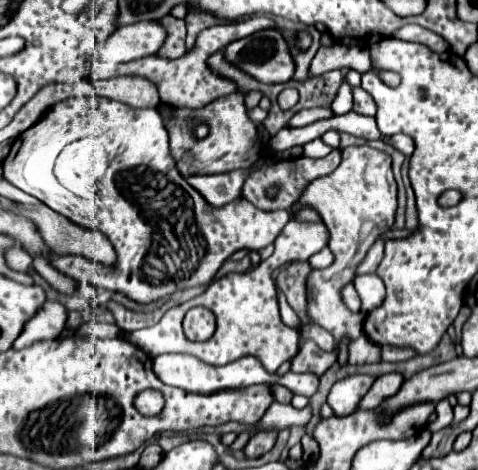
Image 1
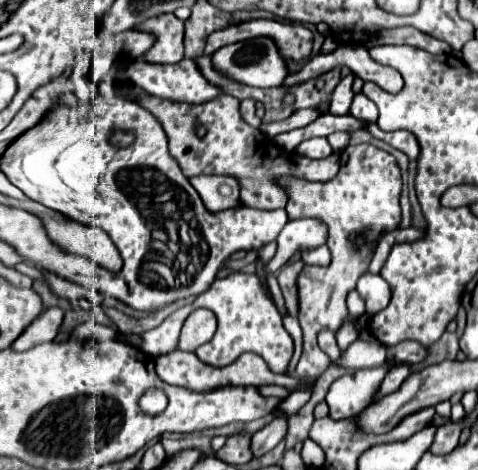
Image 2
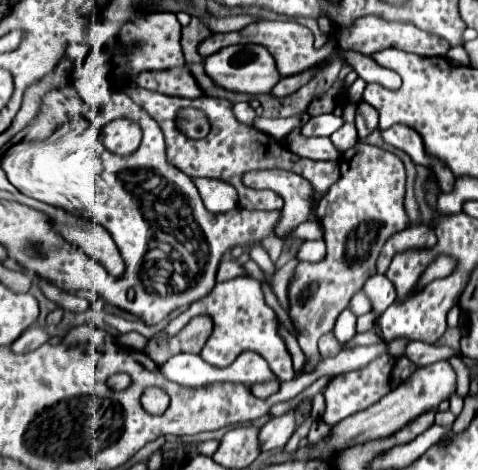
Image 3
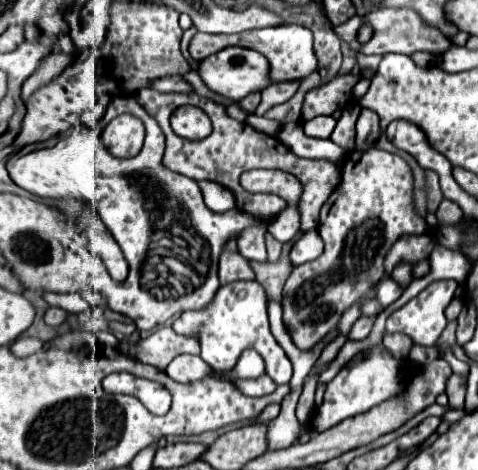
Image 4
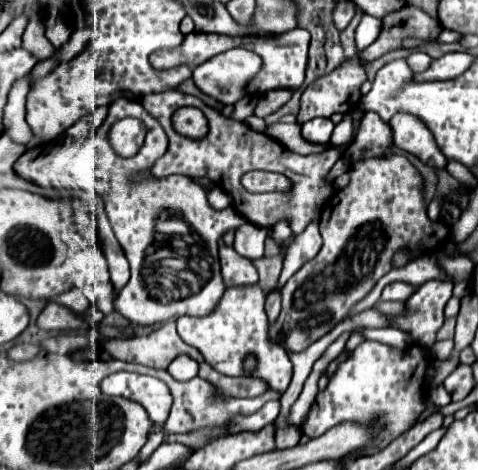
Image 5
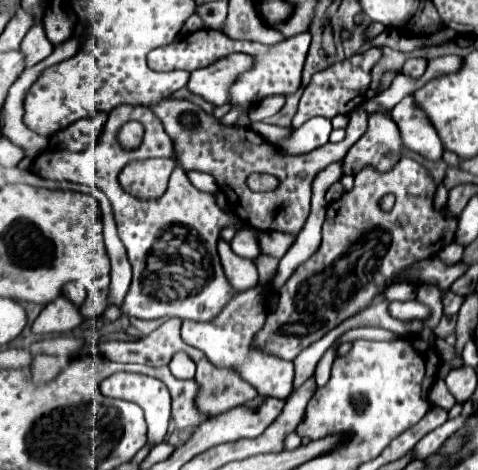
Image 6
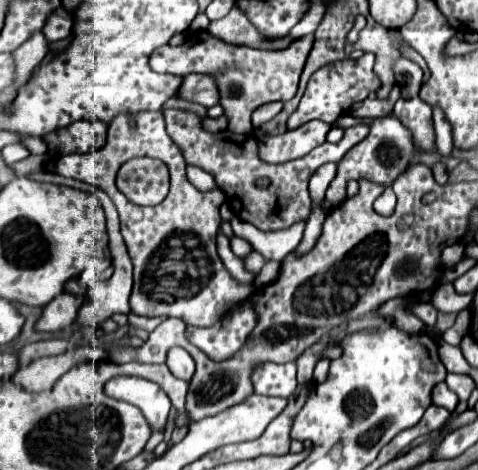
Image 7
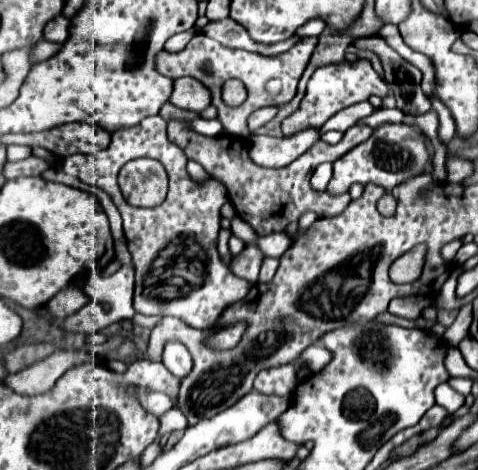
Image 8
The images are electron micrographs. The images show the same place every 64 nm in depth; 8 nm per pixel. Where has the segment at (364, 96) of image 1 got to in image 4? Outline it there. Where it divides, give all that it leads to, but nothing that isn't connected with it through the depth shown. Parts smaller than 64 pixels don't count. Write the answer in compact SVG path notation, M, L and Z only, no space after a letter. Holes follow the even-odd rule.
M362 108L358 122L356 122L356 148L364 150L368 146L372 146L372 142L380 136L380 124L378 124L378 116L376 112Z

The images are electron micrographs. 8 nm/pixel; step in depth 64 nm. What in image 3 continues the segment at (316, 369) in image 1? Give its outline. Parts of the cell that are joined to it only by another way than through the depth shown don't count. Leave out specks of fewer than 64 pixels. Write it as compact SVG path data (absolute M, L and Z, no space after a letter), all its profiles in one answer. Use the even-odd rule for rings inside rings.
M356 144L354 148L346 150L340 158L340 178L336 184L330 186L330 190L314 204L314 188L308 180L294 172L284 172L284 170L260 170L260 172L248 172L244 174L244 184L252 188L268 188L278 192L284 198L284 220L280 220L280 228L276 228L276 236L284 232L284 228L290 228L290 224L300 224L310 218L310 214L316 214L320 218L320 224L324 228L324 240L328 254L324 262L320 264L298 264L296 276L292 276L290 284L290 318L298 330L298 344L302 352L306 354L306 366L304 372L312 372L318 362L320 362L320 352L318 352L318 338L326 332L332 332L336 318L340 316L342 310L348 308L348 300L360 290L360 284L368 276L374 274L374 264L376 258L384 246L384 242L394 234L400 232L408 226L408 216L404 212L404 186L406 186L406 172L402 160L386 152L378 146L370 144Z

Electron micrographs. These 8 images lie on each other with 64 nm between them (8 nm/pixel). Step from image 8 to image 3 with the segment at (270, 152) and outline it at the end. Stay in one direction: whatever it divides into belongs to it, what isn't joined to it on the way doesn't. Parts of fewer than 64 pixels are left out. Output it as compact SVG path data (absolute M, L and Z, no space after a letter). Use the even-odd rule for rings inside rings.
M336 114L314 116L306 126L302 126L302 136L330 136L344 126L344 118Z

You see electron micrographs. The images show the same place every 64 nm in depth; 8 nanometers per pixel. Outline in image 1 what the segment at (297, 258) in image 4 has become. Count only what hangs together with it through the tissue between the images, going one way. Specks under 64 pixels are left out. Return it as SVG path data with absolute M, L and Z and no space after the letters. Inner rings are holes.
M322 248L314 256L310 256L308 262L312 264L312 268L326 268L326 266L330 266L334 262L334 254L328 248Z

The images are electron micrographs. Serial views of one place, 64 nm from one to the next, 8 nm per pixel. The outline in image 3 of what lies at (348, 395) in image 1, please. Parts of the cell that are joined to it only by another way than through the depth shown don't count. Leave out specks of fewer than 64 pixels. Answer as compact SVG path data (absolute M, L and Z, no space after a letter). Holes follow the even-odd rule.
M384 354L380 358L376 358L374 362L370 362L366 368L354 370L354 372L346 372L346 374L338 374L330 380L330 384L324 390L326 396L326 412L322 416L322 420L326 424L338 424L340 420L344 420L346 416L352 416L360 410L366 410L368 406L372 406L374 402L378 402L388 390L390 390L390 374L392 374L392 366L394 366L394 358Z

